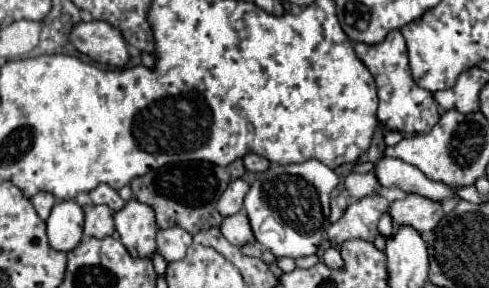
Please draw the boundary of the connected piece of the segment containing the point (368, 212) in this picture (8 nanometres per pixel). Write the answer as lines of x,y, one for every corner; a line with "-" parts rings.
361,198
349,204
347,212
339,222
327,228
328,239
333,246
341,246
347,240
361,238
373,242
377,236
377,222
387,212
389,202
385,198

